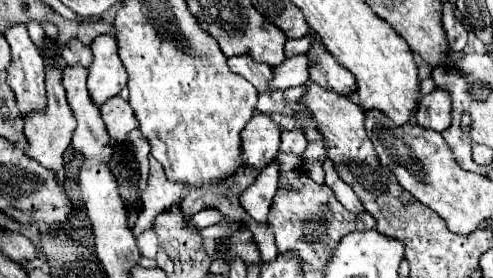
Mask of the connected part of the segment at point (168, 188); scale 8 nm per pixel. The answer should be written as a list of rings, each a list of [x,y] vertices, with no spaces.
[[[149,154],[149,182],[147,182],[147,190],[140,193],[143,210],[133,228],[134,236],[137,237],[145,228],[151,227],[157,214],[177,204],[183,196],[183,190],[185,190],[185,184],[171,182],[165,176],[163,166]]]

